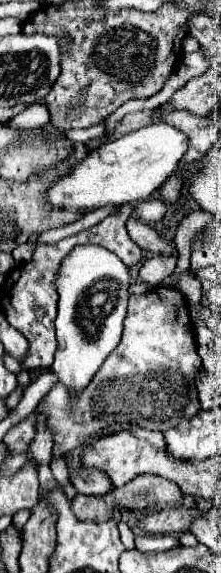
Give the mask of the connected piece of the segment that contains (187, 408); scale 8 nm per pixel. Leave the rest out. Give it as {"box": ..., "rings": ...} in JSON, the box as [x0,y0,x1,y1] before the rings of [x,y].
{"box":[38,287,200,459],"rings":[[[156,287],[144,295],[132,295],[128,301],[128,315],[124,319],[124,333],[120,345],[106,357],[92,381],[78,393],[70,395],[64,383],[56,383],[54,389],[46,395],[46,401],[38,405],[46,413],[46,427],[54,435],[52,459],[60,457],[80,445],[90,437],[96,437],[102,429],[112,423],[130,423],[146,427],[152,431],[162,431],[162,427],[176,427],[178,421],[190,419],[200,411],[198,393],[194,387],[194,375],[198,371],[198,353],[194,341],[194,325],[188,313],[188,301],[178,289]]]}

